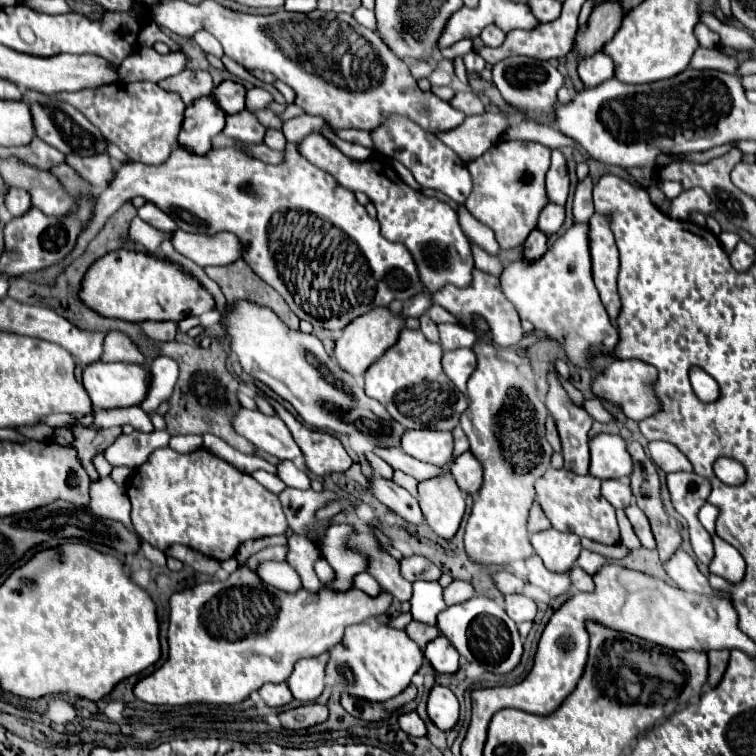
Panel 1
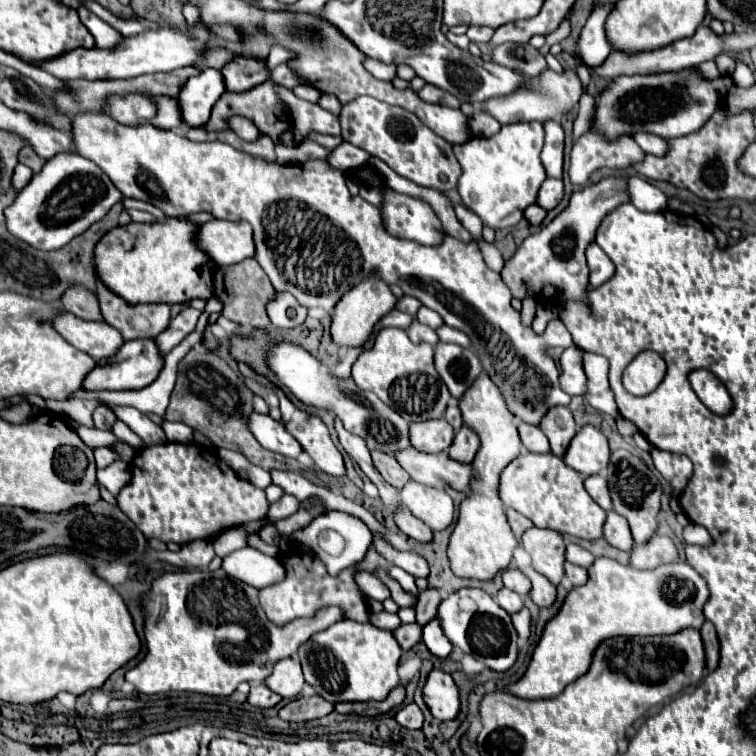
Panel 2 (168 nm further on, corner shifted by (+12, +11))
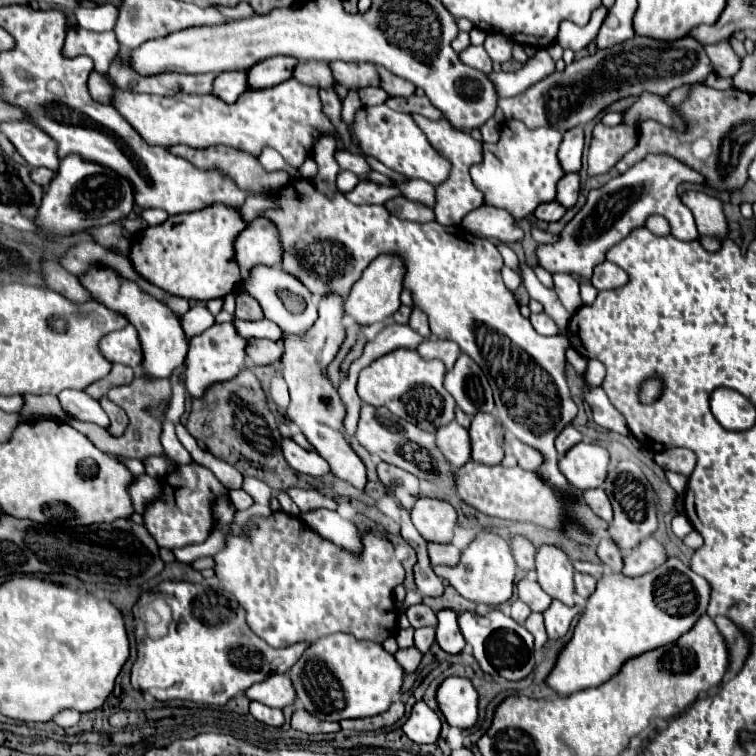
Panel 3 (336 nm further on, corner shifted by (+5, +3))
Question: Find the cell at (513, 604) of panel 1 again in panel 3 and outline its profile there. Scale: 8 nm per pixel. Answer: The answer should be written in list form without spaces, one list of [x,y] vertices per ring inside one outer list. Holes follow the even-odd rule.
[[[515,600],[515,602],[511,604],[511,618],[513,618],[515,622],[523,624],[523,622],[527,620],[527,616],[529,616],[529,614],[531,614],[529,606],[527,606],[527,604],[523,604],[521,600]]]

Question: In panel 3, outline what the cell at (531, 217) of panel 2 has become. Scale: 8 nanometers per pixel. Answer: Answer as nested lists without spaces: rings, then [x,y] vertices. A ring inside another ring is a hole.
[[[553,200],[553,202],[541,204],[541,206],[535,210],[533,216],[535,216],[537,220],[543,220],[543,222],[557,222],[563,214],[565,214],[565,208]]]

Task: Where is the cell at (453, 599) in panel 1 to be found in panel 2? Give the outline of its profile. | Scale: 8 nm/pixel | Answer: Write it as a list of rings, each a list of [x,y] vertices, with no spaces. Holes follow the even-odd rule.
[[[424,590],[418,598],[418,606],[416,606],[416,624],[424,626],[430,620],[436,618],[436,608],[440,606],[440,592],[434,590]]]

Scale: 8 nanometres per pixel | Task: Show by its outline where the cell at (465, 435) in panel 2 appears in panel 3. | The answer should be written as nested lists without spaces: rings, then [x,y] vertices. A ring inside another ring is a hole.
[[[485,412],[475,414],[471,428],[471,458],[479,464],[501,464],[505,450],[505,430],[503,426]]]

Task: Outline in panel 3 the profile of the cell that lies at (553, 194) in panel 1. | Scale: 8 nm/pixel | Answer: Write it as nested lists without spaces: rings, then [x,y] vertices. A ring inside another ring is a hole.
[[[571,128],[563,134],[563,142],[559,146],[559,162],[565,174],[579,172],[581,156],[583,156],[583,128]]]

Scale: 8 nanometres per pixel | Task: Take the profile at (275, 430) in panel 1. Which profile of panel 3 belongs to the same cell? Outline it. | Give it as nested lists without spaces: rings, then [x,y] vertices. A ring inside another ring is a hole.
[[[281,438],[281,450],[287,464],[297,472],[309,476],[323,476],[329,472],[329,464],[315,450],[305,450],[291,438]]]

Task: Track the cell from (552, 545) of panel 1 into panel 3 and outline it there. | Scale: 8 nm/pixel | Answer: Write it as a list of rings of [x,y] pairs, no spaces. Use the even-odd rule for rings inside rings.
[[[543,544],[535,554],[535,568],[539,584],[549,596],[573,606],[573,564],[569,556],[557,546]]]

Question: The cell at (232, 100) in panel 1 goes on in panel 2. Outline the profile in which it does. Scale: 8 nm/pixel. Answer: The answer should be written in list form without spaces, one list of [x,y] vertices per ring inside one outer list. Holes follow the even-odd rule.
[[[234,54],[234,58],[222,68],[226,90],[230,92],[244,92],[262,84],[270,78],[270,70],[264,58],[248,58]]]

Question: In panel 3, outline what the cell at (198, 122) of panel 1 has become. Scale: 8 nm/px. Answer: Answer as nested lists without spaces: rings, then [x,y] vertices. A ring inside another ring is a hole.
[[[221,72],[213,80],[213,96],[217,96],[221,102],[231,104],[247,90],[247,78],[243,72]]]

